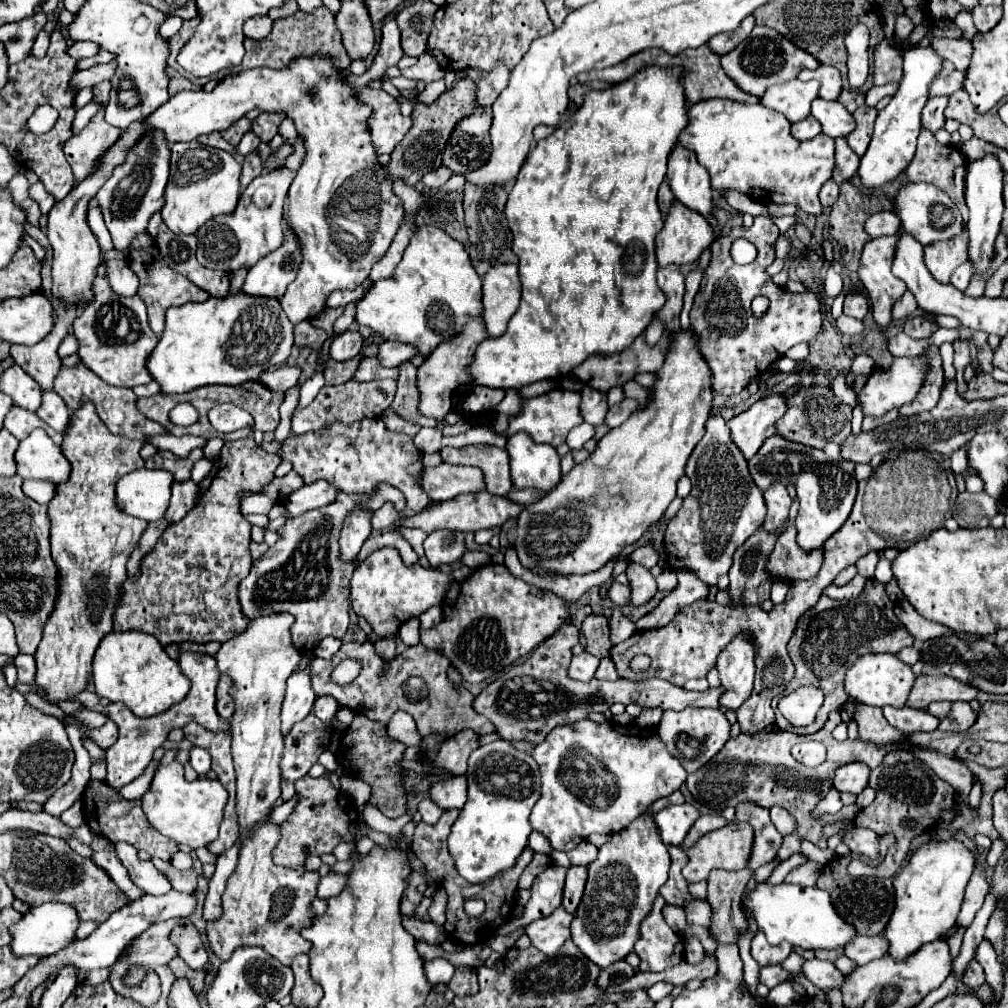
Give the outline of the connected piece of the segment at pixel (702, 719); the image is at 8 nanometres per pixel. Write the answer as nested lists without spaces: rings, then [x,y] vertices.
[[[691,707],[683,709],[683,711],[665,711],[657,725],[659,737],[667,745],[669,753],[683,763],[687,773],[695,773],[699,767],[709,763],[711,757],[715,757],[723,749],[723,745],[729,741],[729,729],[731,729],[731,725],[723,711],[691,709]]]

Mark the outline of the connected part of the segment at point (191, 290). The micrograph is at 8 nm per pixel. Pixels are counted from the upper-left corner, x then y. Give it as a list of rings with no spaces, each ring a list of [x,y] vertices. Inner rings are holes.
[[[143,233],[143,235],[137,235],[135,241],[131,243],[133,251],[131,251],[131,257],[129,257],[129,265],[131,269],[137,273],[139,281],[141,281],[141,289],[139,289],[139,297],[145,301],[147,305],[147,313],[149,313],[149,325],[151,329],[161,335],[163,333],[163,315],[165,315],[165,309],[173,307],[173,305],[183,305],[187,301],[205,301],[209,297],[207,291],[201,291],[197,285],[193,285],[189,279],[185,279],[183,275],[179,275],[177,271],[173,271],[171,267],[167,267],[159,255],[159,249],[155,245],[155,241]]]

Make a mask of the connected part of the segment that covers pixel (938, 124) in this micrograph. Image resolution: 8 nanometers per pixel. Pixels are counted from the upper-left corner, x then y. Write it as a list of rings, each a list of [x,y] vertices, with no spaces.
[[[935,97],[935,99],[929,99],[927,105],[923,107],[923,117],[921,117],[921,125],[925,129],[929,129],[931,133],[939,131],[943,125],[945,125],[945,111],[947,107],[947,97]]]

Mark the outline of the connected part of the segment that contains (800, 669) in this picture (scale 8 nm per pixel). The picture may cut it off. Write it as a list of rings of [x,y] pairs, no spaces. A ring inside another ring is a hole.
[[[869,579],[865,585],[865,591],[857,599],[833,601],[829,597],[821,597],[815,603],[815,607],[811,607],[799,619],[797,629],[789,641],[789,655],[795,665],[795,675],[793,675],[791,683],[785,687],[785,691],[771,702],[775,712],[775,725],[781,731],[789,731],[795,735],[809,735],[809,733],[819,731],[825,725],[827,715],[831,711],[841,709],[849,701],[849,695],[843,687],[843,679],[845,679],[847,667],[851,667],[851,663],[855,663],[855,659],[859,659],[867,653],[895,653],[897,655],[903,647],[909,647],[913,643],[913,635],[895,617],[893,609],[895,609],[895,603],[887,597],[885,585],[879,583],[877,579]],[[805,685],[819,687],[825,695],[825,701],[817,713],[817,719],[811,725],[797,729],[779,713],[778,703],[783,695],[789,695],[791,691],[805,687]]]

